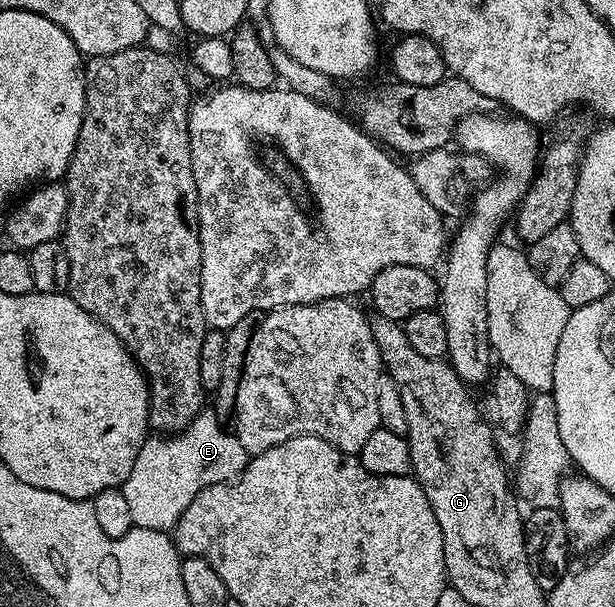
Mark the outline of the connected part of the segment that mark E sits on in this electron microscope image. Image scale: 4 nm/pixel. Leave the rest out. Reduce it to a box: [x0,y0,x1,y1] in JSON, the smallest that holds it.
[120,409,248,532]

